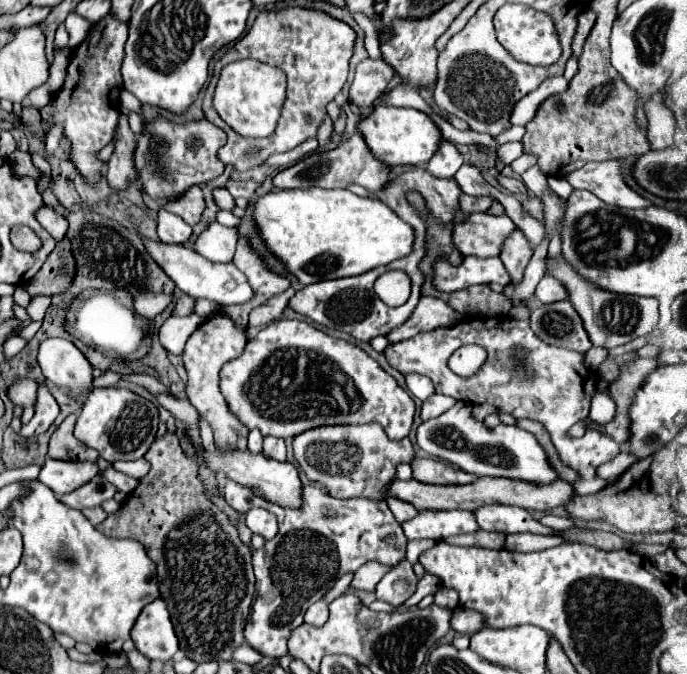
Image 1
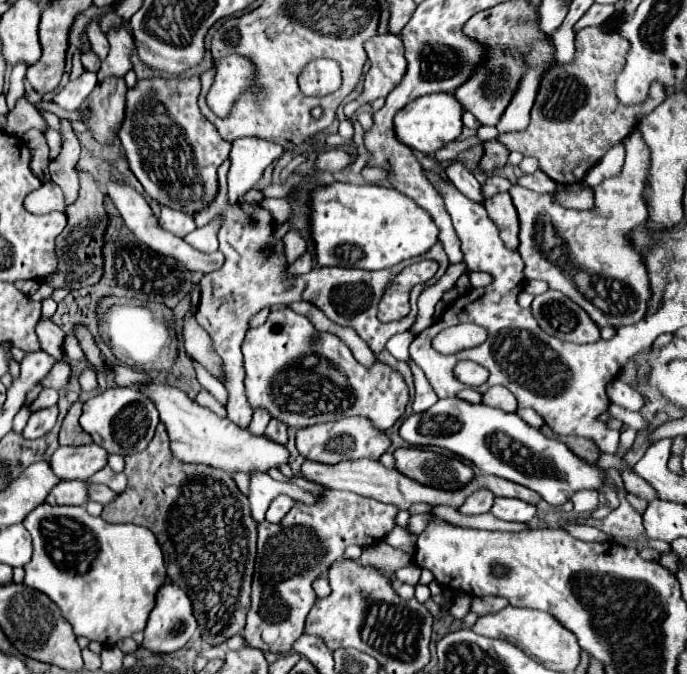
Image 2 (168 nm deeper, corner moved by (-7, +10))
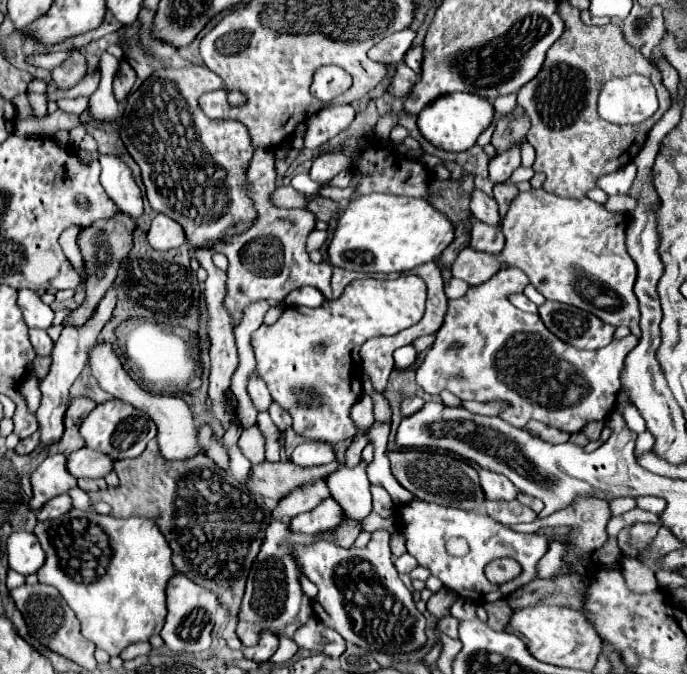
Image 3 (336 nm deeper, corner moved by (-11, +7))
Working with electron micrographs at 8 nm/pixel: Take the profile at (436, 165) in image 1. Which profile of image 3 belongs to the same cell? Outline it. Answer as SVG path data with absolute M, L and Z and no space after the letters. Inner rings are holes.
M472 189L470 193L470 211L484 223L488 225L498 225L500 215L498 215L498 205L494 201L494 197L488 197L484 191L480 189Z

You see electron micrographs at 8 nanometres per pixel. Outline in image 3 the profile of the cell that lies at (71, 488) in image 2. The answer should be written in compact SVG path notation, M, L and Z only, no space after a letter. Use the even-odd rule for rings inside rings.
M68 493L60 495L60 497L54 497L52 501L48 501L40 513L38 513L38 519L40 521L46 521L46 519L54 519L54 517L60 517L62 513L68 513L72 509L72 499Z

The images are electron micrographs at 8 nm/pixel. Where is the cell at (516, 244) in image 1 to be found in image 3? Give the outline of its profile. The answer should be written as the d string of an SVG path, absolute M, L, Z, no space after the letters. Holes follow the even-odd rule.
M502 183L502 185L494 185L494 199L498 201L498 209L500 209L500 223L504 221L504 213L508 211L508 205L512 203L512 199L518 195L516 185L512 183Z

